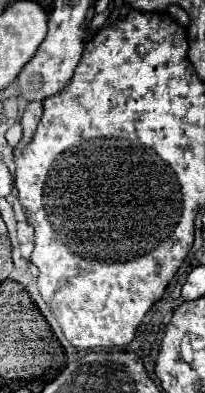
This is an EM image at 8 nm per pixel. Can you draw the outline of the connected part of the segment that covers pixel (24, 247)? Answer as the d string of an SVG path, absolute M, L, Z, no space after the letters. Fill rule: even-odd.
M23 220L17 224L17 238L21 244L21 252L25 256L31 256L31 252L33 252L33 228L29 222Z

